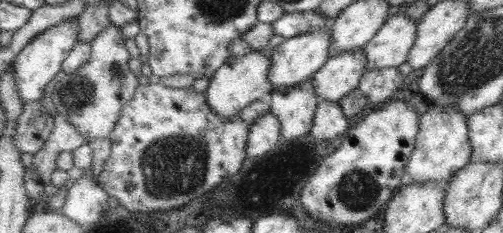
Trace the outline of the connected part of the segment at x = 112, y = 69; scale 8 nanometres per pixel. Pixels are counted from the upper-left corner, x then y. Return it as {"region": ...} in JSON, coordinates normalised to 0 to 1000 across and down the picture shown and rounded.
{"region":[[[239,116],[211,120],[187,180],[187,232],[163,300],[135,318],[113,352],[103,425],[113,472],[167,571],[177,609],[221,592],[243,506],[249,455],[266,429],[278,378],[276,326],[262,300],[262,232],[250,206],[250,172]]]}

